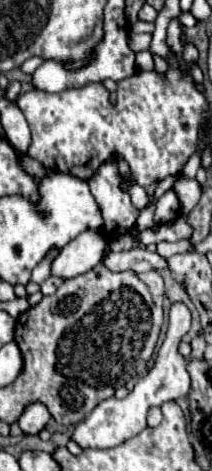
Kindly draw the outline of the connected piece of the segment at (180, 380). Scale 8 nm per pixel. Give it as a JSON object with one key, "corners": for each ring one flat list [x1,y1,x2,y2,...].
{"corners":[[173,303,171,305,171,315,169,315,169,329,167,337,157,353,155,365,149,369,145,377,137,381,133,391,125,399,109,397,107,401,101,401,81,423,77,423,77,429,73,431,73,439,79,443,79,447,87,449,109,449,115,445,121,445,123,441,135,437,145,429,145,417,151,407,159,407,165,401,175,401,189,391,189,373,185,369,185,359,177,353,177,345,181,337,189,331,191,327,191,313,183,303]]}

